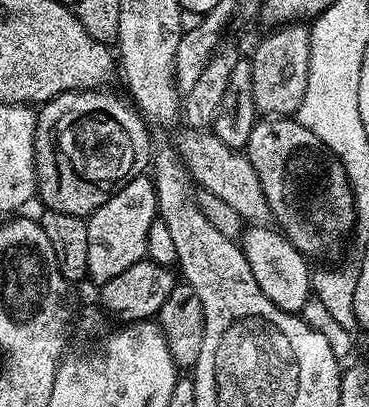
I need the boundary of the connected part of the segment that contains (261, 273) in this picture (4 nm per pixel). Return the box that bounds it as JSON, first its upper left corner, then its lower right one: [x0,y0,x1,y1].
[241,225,313,315]

